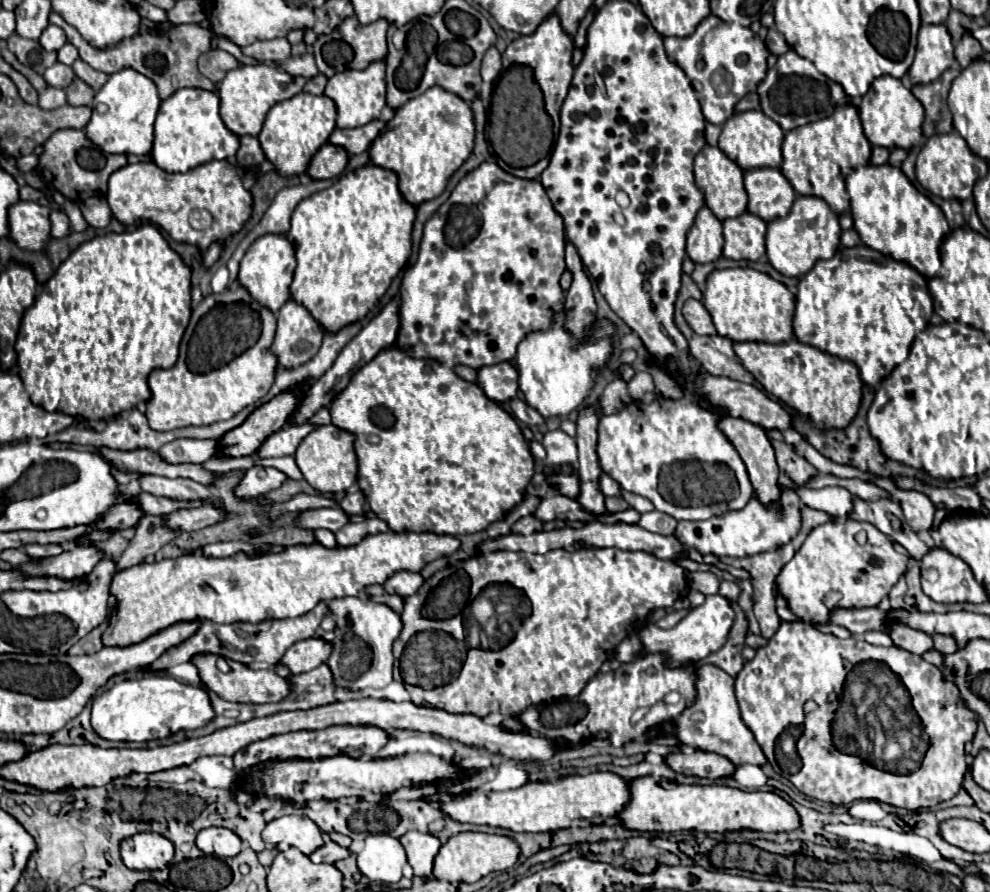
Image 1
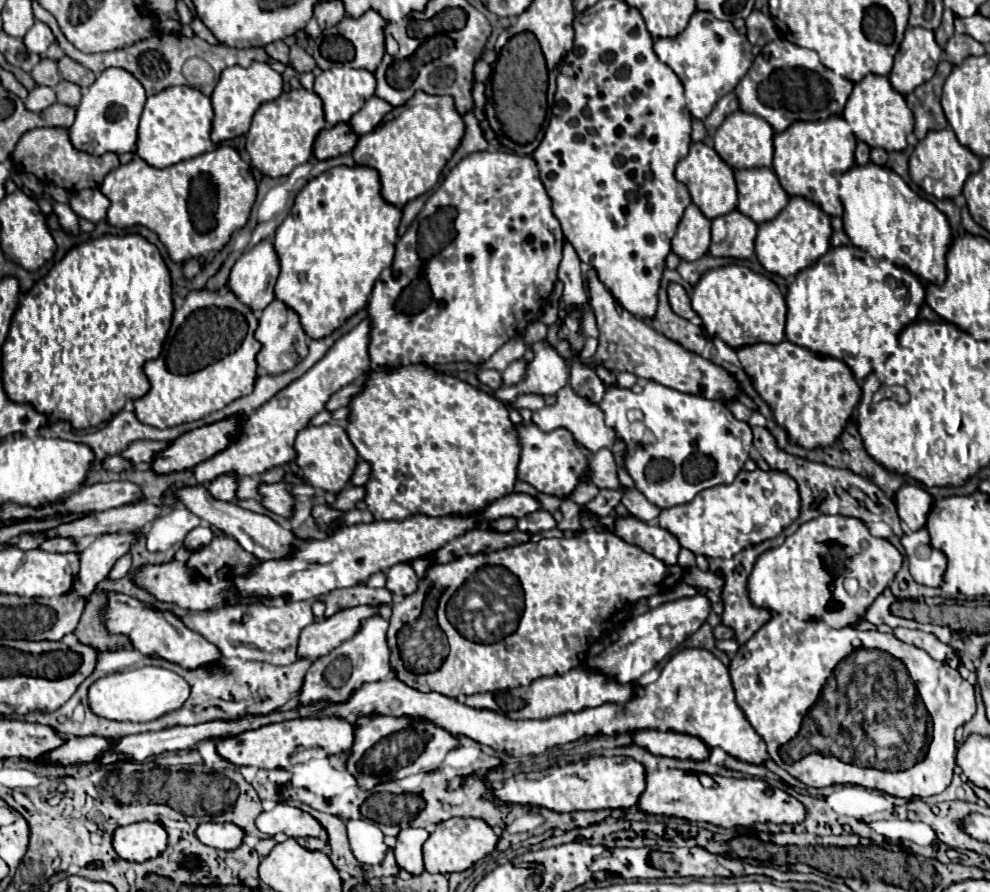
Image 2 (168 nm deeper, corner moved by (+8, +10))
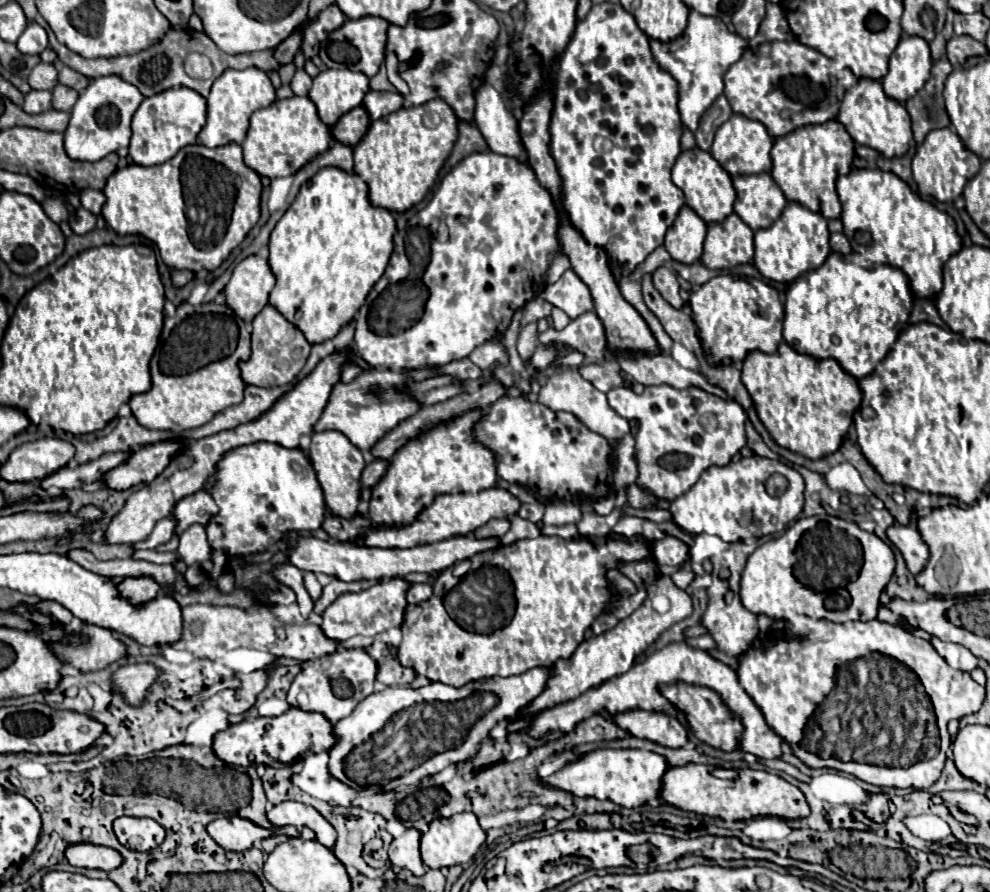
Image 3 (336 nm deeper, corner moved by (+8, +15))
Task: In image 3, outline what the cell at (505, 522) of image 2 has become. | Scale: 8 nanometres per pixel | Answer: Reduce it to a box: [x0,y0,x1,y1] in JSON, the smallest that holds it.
[474,518,510,538]

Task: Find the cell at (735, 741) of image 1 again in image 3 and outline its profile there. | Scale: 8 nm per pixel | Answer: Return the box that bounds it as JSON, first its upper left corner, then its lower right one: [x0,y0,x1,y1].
[526,642,782,758]

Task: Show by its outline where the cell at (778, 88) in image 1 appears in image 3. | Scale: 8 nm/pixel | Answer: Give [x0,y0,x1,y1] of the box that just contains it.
[724,40,856,138]

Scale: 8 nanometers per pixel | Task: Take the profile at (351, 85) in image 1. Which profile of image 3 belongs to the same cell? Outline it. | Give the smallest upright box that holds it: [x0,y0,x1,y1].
[308,68,370,128]

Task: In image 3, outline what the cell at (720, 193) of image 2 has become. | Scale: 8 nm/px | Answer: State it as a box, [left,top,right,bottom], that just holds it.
[672,148,736,222]

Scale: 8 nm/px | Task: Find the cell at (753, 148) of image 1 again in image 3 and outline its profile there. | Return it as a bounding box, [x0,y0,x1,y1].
[710,114,772,174]

